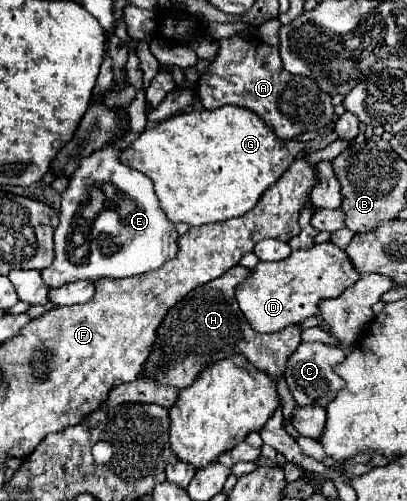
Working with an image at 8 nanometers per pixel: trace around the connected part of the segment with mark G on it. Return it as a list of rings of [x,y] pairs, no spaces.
[[[226,105],[212,111],[192,111],[174,115],[156,127],[150,127],[142,131],[134,143],[120,153],[120,161],[140,173],[144,173],[152,183],[156,197],[160,201],[160,209],[166,213],[168,221],[172,223],[186,223],[190,227],[200,227],[208,223],[220,223],[232,217],[240,217],[254,209],[262,193],[278,181],[278,177],[292,165],[292,161],[300,153],[312,153],[318,149],[324,149],[332,141],[336,141],[338,135],[334,131],[324,133],[308,143],[298,141],[282,141],[258,121],[256,113],[250,113],[248,109]]]

